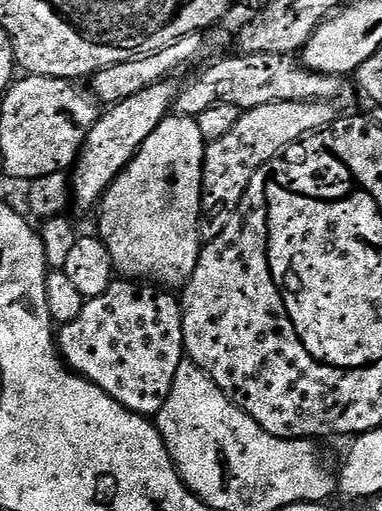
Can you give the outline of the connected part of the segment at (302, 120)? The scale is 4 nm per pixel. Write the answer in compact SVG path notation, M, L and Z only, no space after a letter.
M321 100L314 102L270 102L270 106L254 106L254 110L241 112L238 118L238 126L230 130L230 134L211 141L204 149L204 169L202 170L202 186L200 187L200 238L207 242L218 238L222 230L226 230L226 222L238 210L254 174L262 170L270 161L277 159L287 150L291 144L297 144L305 136L311 136L313 132L320 132L323 128L329 128L338 118L332 104L323 104Z

